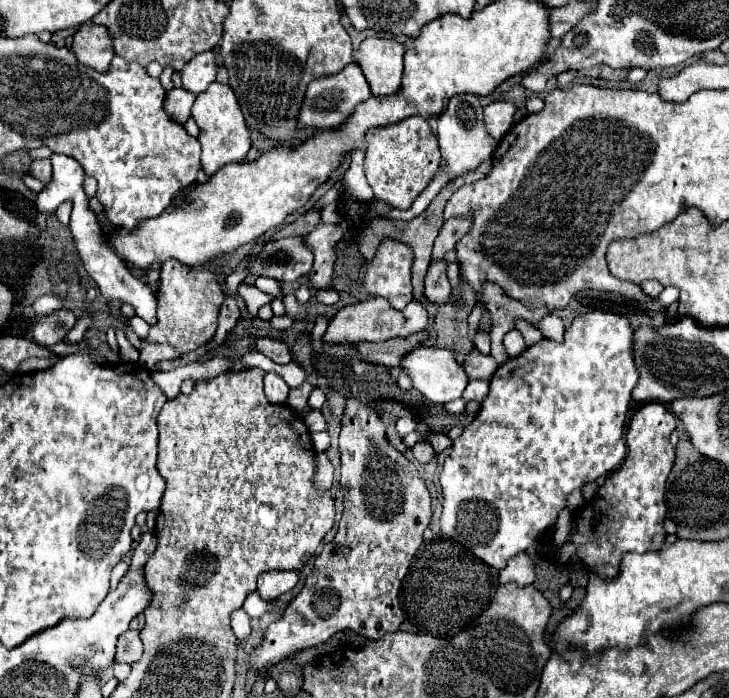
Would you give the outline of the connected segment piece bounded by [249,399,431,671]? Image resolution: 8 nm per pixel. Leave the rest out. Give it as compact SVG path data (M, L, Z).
M357 399L345 401L345 419L341 425L339 449L341 487L345 493L345 511L339 521L339 531L335 539L331 543L325 543L323 551L317 555L313 571L305 577L303 589L289 601L285 613L267 627L261 643L251 651L249 665L253 671L279 665L291 653L319 645L337 631L351 629L369 639L379 639L389 631L397 631L403 621L399 591L409 565L423 543L423 533L431 521L429 491L419 477L417 467L387 443L381 417Z

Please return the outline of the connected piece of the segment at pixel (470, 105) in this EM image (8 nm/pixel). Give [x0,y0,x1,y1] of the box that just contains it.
[387,95,497,221]

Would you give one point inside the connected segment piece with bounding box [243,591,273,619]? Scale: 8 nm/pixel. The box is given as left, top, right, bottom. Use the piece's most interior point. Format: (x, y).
(254, 606)

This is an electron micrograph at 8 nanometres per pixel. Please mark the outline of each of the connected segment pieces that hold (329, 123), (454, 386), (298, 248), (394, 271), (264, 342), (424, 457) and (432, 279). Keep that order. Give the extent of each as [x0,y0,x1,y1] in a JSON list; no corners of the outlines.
[[299,63,371,127],[399,347,467,405],[247,237,313,281],[363,239,413,309],[257,337,291,365],[411,441,435,465],[425,261,451,309]]

